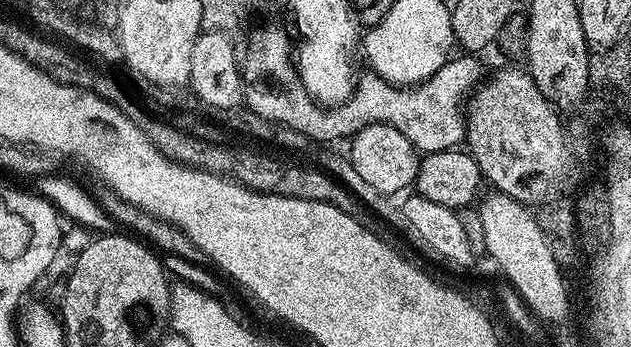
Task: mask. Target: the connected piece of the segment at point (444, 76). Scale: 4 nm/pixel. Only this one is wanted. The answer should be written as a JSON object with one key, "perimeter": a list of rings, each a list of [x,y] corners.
{"perimeter":[[[268,25],[265,29],[256,29],[248,37],[248,54],[242,57],[242,76],[244,78],[243,104],[248,106],[264,119],[276,121],[286,127],[296,128],[306,135],[312,143],[318,141],[340,141],[355,137],[358,131],[362,131],[371,125],[389,125],[394,131],[402,131],[406,139],[421,154],[437,153],[447,149],[455,149],[466,137],[466,106],[469,97],[472,96],[477,85],[481,84],[480,57],[476,55],[453,56],[430,79],[426,79],[421,85],[401,87],[392,85],[379,74],[368,71],[356,82],[356,89],[347,101],[341,105],[325,107],[315,101],[306,91],[302,83],[300,73],[296,70],[294,60],[294,41],[288,38],[284,29],[276,25]]]}

